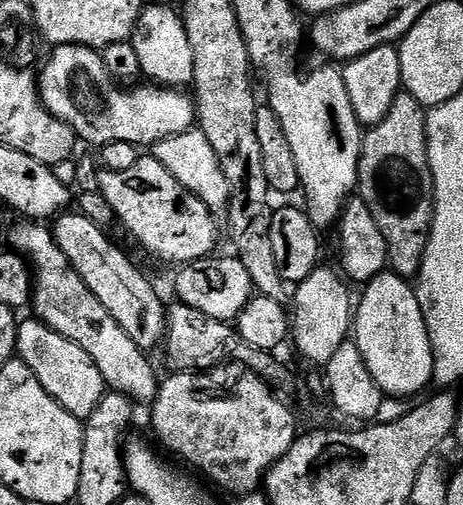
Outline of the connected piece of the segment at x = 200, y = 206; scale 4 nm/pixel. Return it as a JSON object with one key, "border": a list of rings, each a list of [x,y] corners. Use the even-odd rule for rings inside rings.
{"border":[[[140,157],[133,169],[100,170],[99,190],[111,206],[112,216],[117,223],[120,223],[153,258],[160,259],[163,263],[186,265],[198,259],[208,258],[214,252],[211,250],[219,239],[219,233],[215,229],[216,216],[207,208],[205,201],[201,201],[201,197],[189,193],[189,189],[185,189],[185,185],[181,185],[181,181],[177,181],[173,173],[169,173],[169,169],[165,169],[165,165],[161,165],[161,161],[154,157]]]}

